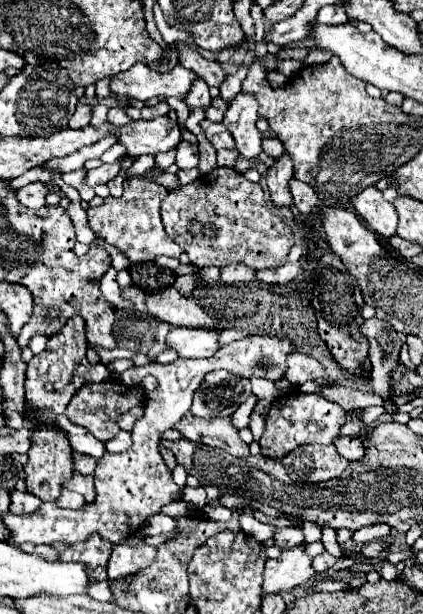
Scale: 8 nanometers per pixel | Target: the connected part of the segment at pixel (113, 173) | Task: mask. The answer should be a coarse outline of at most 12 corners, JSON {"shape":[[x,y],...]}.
{"shape":[[120,156],[112,164],[100,164],[88,170],[86,182],[90,186],[106,184],[120,174],[122,160]]}

